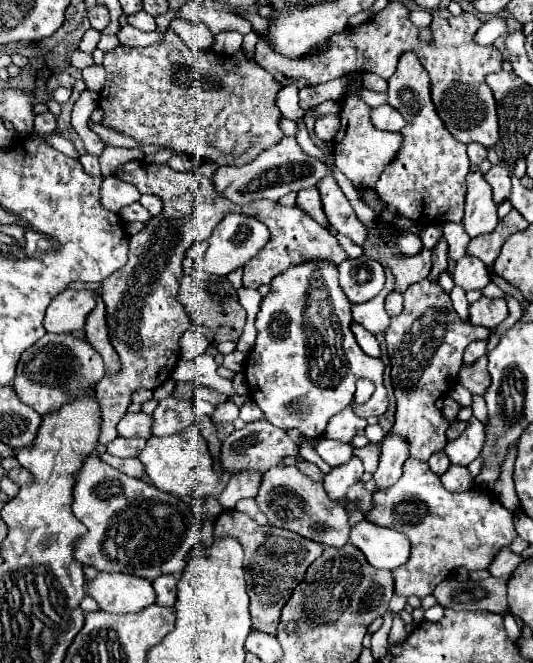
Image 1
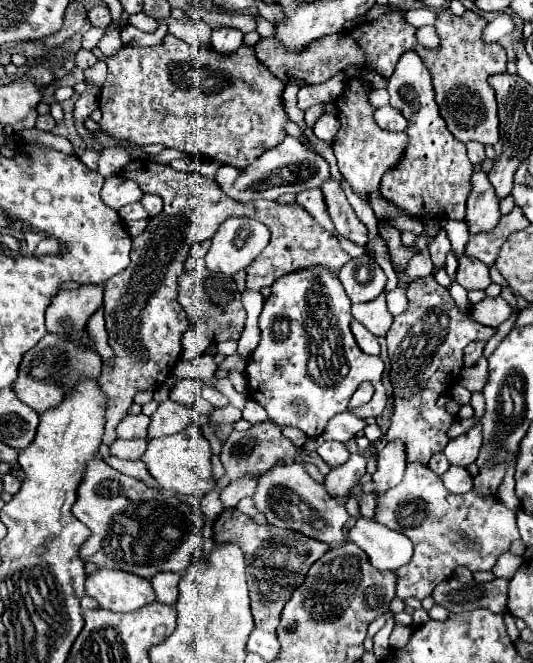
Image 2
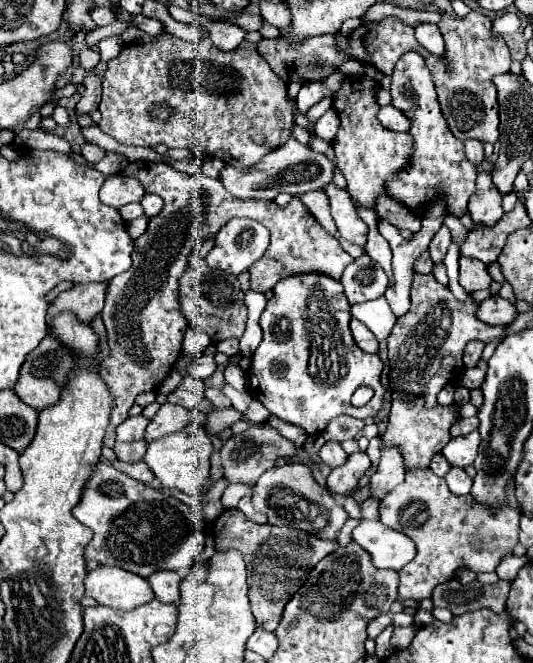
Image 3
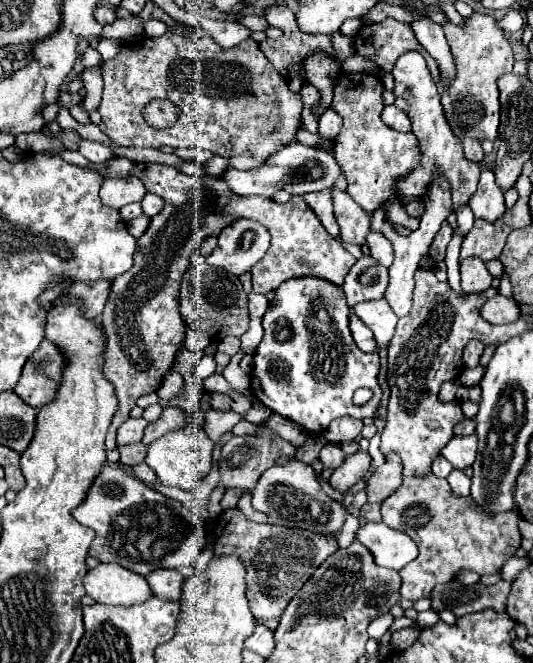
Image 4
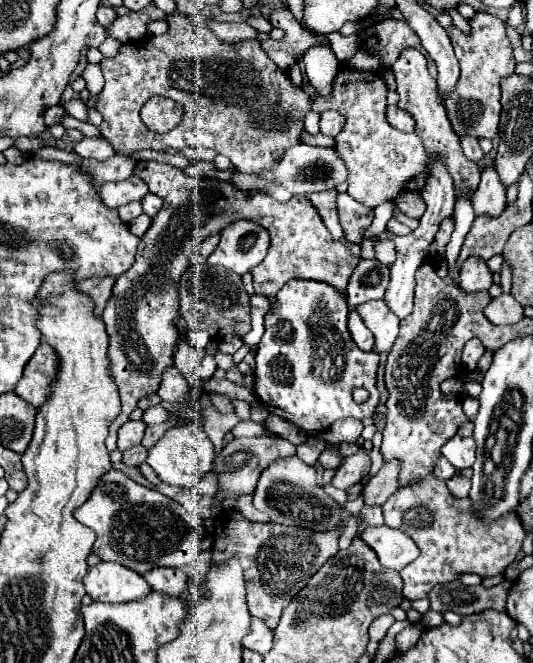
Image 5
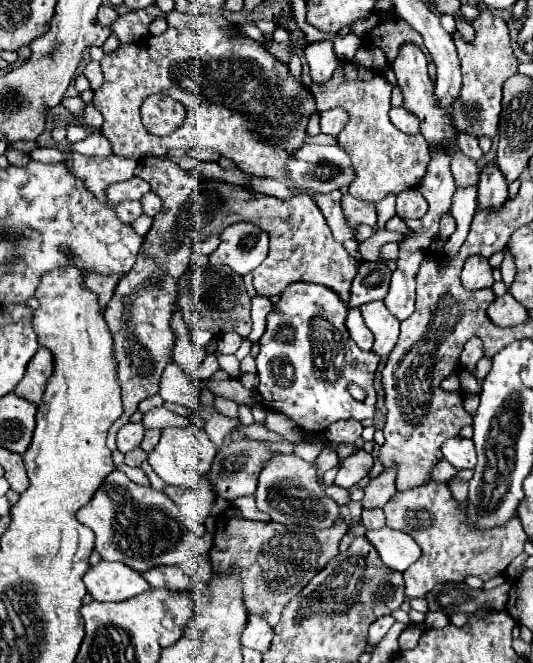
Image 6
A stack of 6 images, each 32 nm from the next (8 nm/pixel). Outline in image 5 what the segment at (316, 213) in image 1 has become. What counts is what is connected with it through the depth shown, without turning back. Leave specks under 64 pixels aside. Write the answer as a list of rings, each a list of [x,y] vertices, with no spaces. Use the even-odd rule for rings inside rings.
[[[316,192],[316,194],[308,194],[306,196],[310,200],[310,204],[318,210],[324,226],[330,230],[334,240],[344,240],[344,230],[340,228],[338,216],[336,216],[336,192]]]

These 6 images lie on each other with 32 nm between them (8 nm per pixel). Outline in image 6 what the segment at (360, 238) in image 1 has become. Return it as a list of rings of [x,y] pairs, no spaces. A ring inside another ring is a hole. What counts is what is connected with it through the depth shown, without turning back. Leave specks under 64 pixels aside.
[[[342,194],[340,206],[342,206],[342,212],[344,212],[348,226],[354,230],[354,240],[356,240],[356,230],[360,224],[370,224],[370,226],[376,224],[374,204],[364,204],[362,200],[356,200],[350,194]]]

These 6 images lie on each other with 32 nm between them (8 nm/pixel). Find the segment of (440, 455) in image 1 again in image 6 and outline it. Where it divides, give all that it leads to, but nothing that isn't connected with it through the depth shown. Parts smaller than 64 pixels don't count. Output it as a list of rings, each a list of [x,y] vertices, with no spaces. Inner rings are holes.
[[[440,458],[438,464],[436,464],[434,470],[432,470],[432,478],[434,478],[436,482],[448,482],[448,480],[454,478],[454,476],[456,476],[456,468],[452,468],[452,464],[448,464],[448,460]]]

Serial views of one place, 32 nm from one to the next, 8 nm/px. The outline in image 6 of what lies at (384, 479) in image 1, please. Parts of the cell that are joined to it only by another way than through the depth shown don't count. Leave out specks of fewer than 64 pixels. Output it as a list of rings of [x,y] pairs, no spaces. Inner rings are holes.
[[[384,468],[380,476],[372,478],[370,484],[364,488],[362,504],[364,508],[384,506],[396,494],[396,468]]]

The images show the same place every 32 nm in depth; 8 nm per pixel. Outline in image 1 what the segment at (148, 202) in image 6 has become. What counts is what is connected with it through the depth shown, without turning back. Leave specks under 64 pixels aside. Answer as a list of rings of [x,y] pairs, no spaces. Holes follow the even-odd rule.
[[[142,194],[140,204],[142,204],[152,216],[156,216],[158,212],[162,212],[162,200],[160,200],[158,196],[154,196],[154,194]]]

